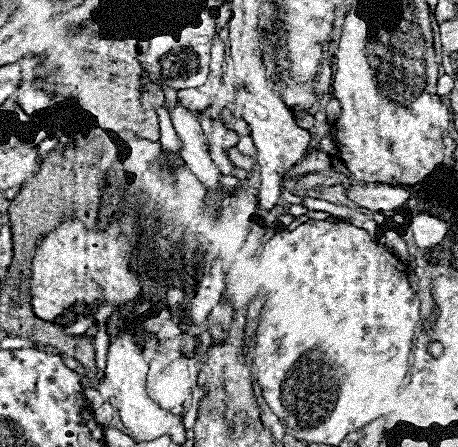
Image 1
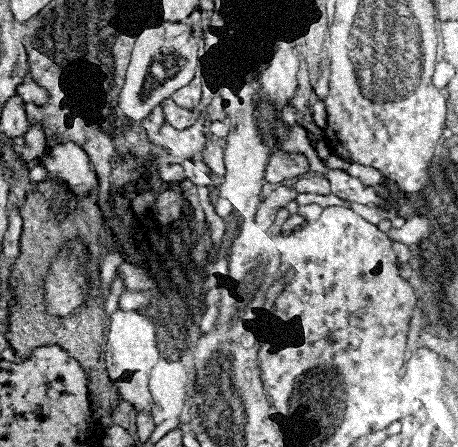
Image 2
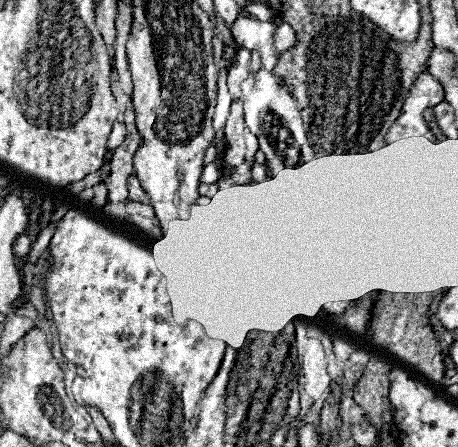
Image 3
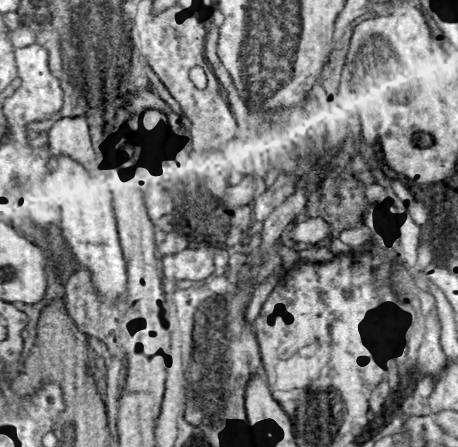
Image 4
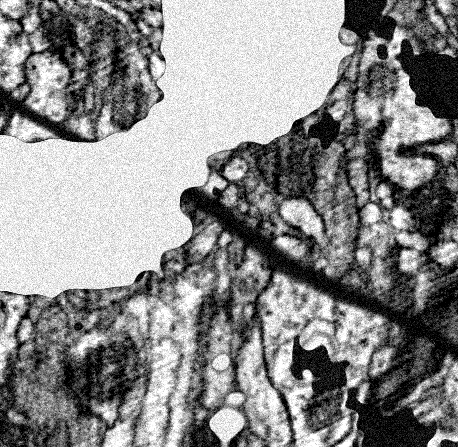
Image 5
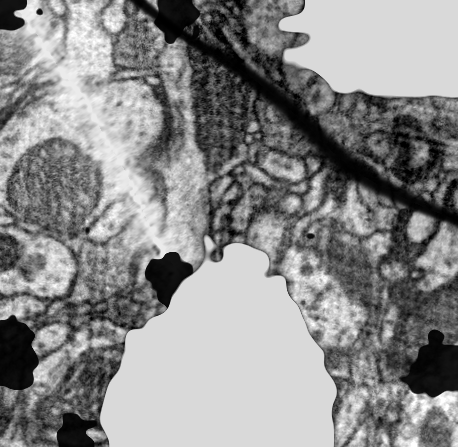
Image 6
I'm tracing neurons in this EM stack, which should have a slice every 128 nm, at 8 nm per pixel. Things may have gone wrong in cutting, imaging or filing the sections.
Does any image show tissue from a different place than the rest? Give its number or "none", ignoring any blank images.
none

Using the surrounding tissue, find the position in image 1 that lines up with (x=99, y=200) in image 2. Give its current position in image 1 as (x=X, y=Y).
(x=93, y=196)

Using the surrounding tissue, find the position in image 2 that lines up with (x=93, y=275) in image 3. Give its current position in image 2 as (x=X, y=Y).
(x=362, y=291)

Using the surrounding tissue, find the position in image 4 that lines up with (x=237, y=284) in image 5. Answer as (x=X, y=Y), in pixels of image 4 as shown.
(x=236, y=301)

